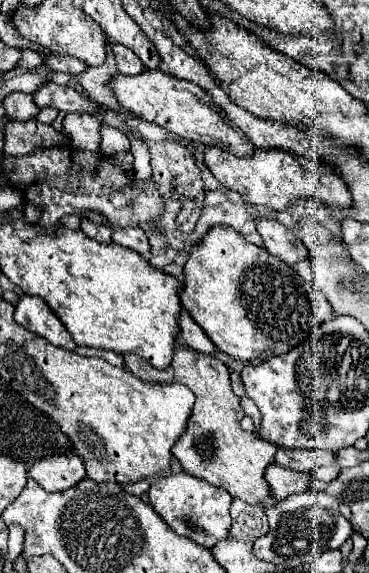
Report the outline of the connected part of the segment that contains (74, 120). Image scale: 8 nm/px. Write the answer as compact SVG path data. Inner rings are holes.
M71 112L63 120L63 128L71 136L71 144L75 144L75 148L99 150L99 128L101 128L99 116Z

